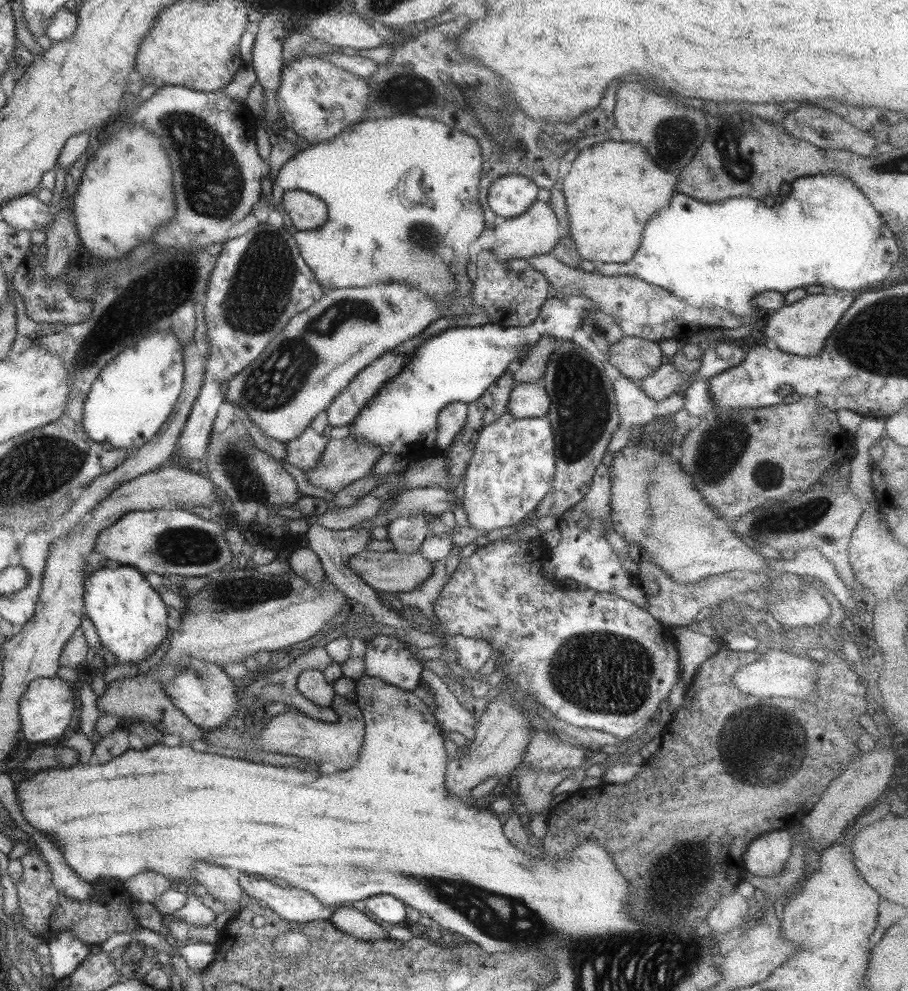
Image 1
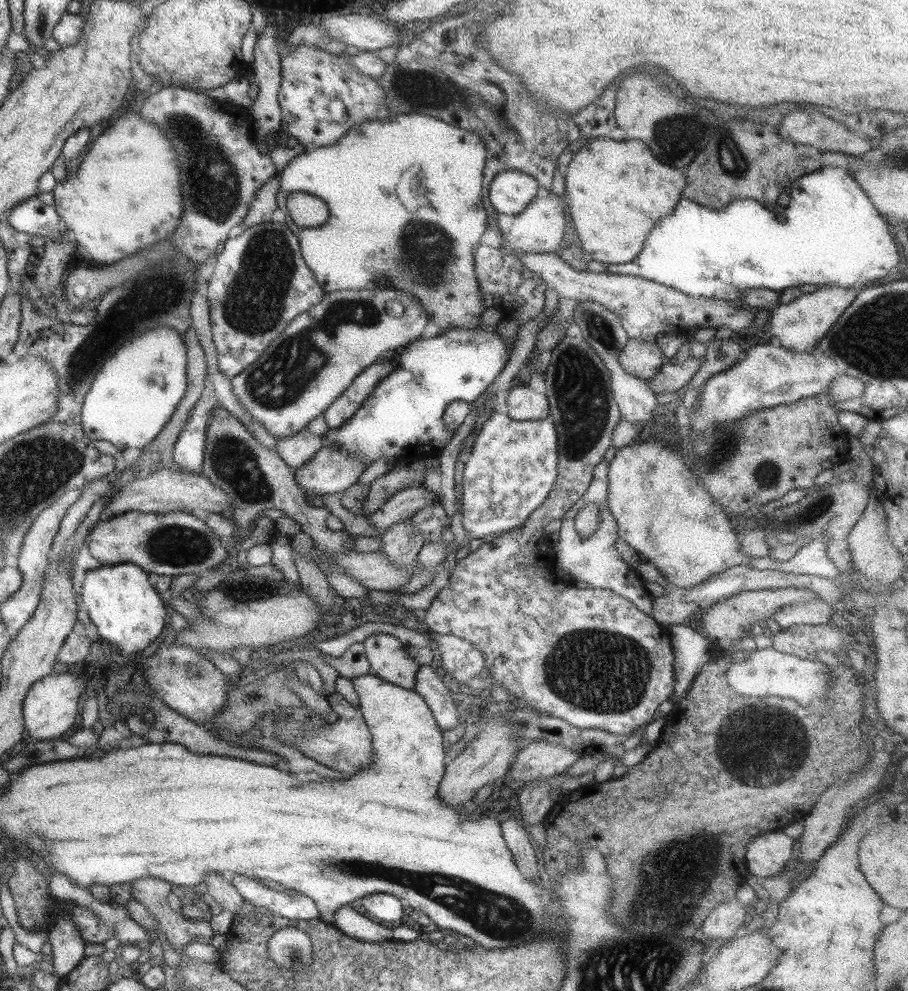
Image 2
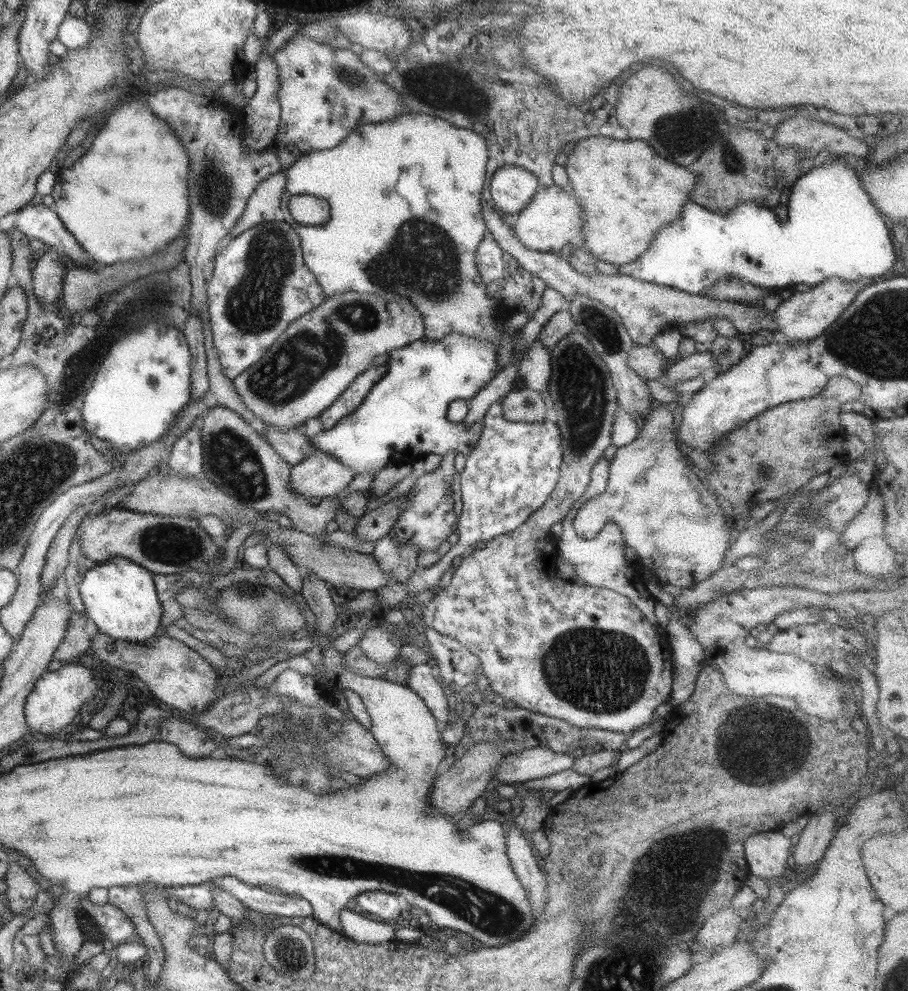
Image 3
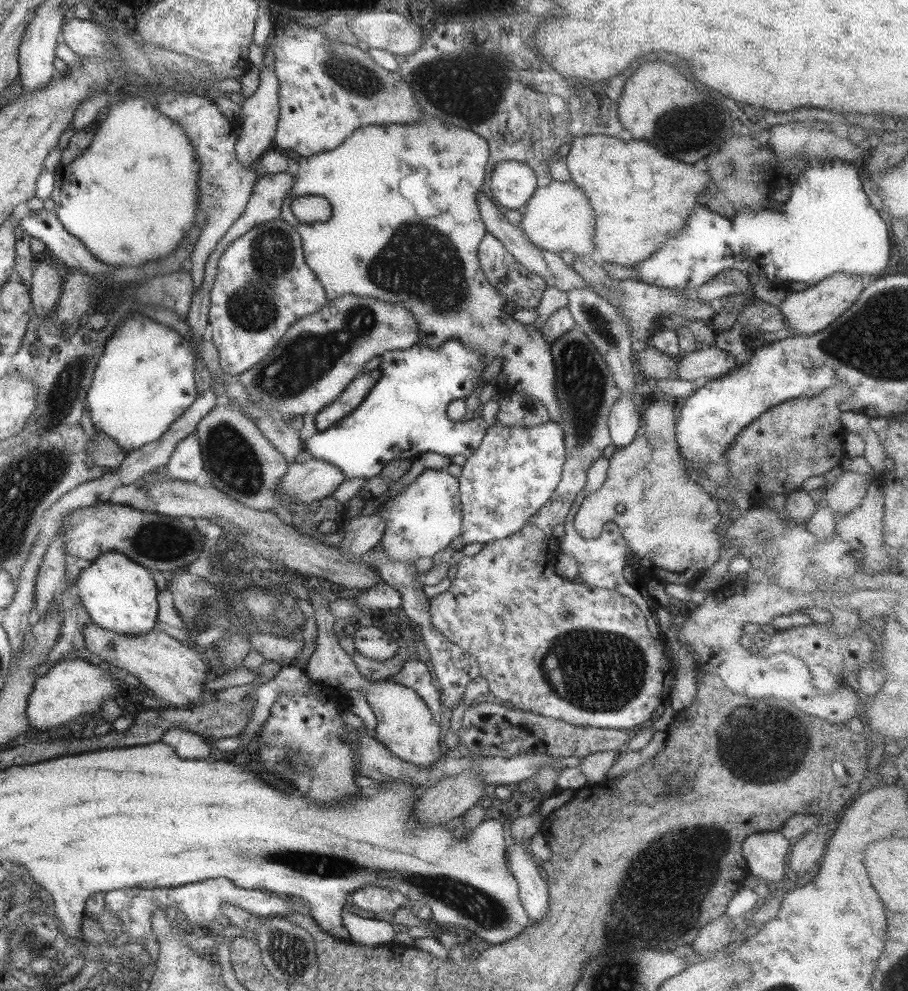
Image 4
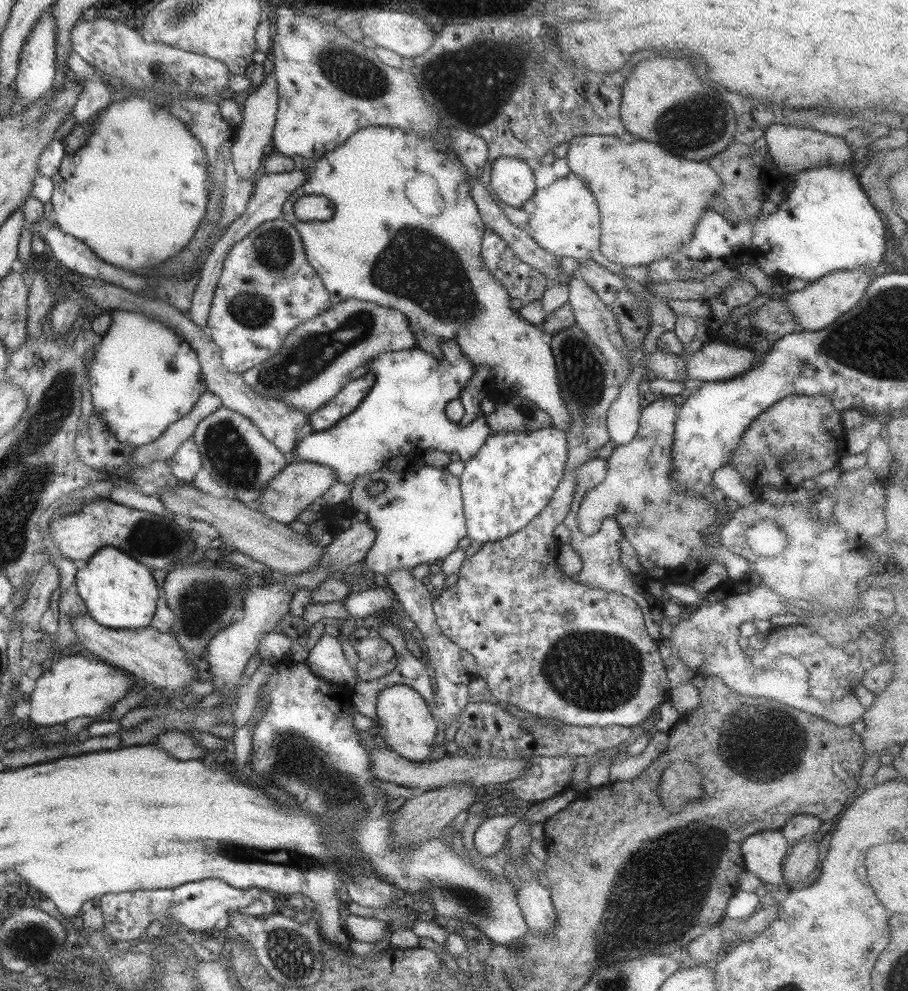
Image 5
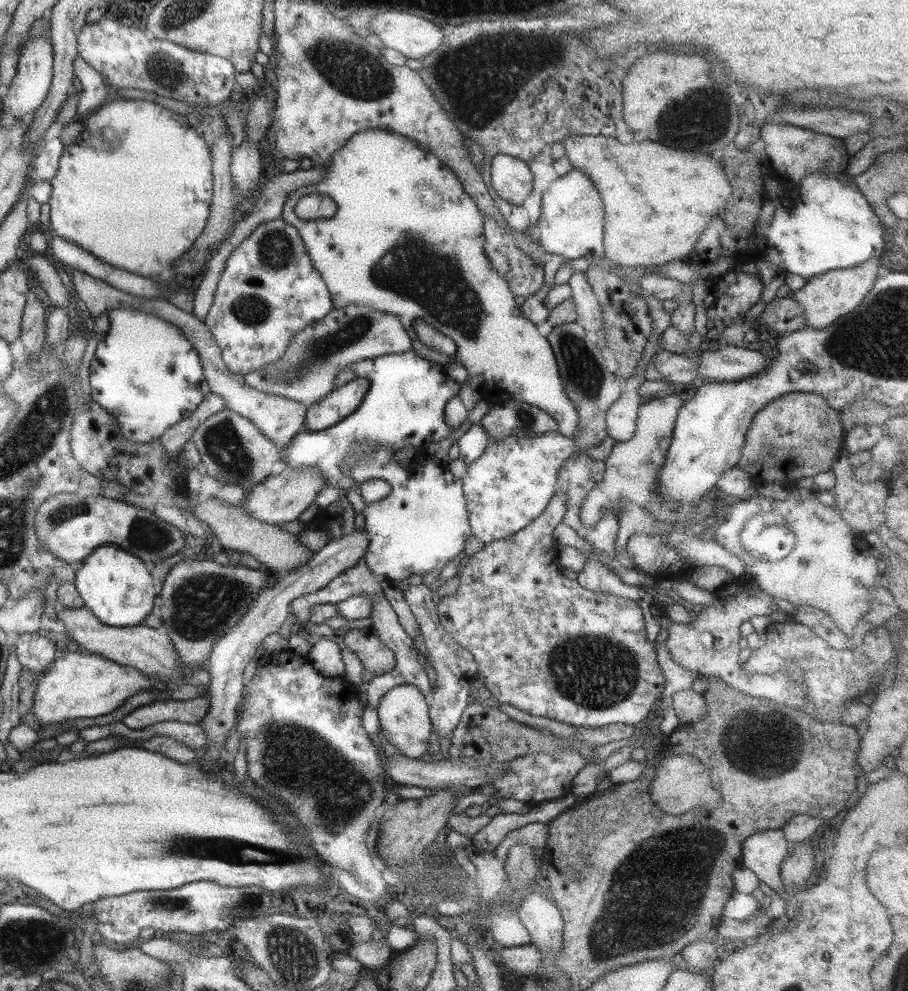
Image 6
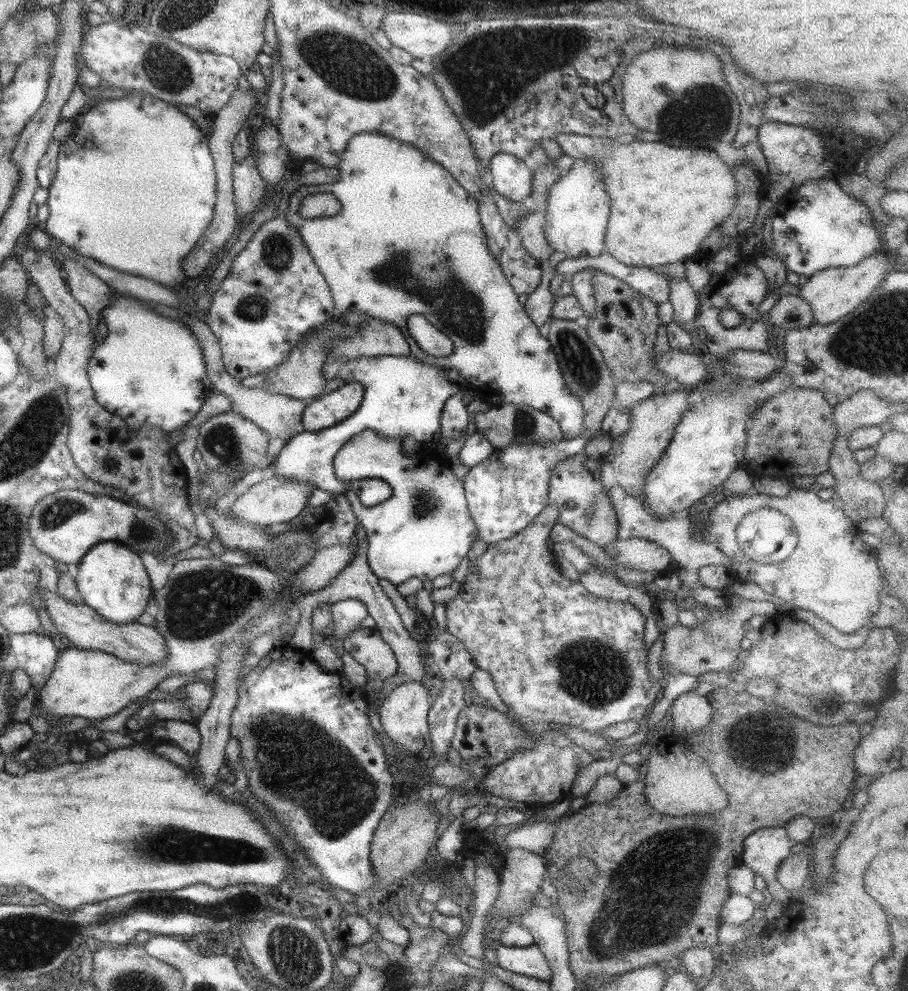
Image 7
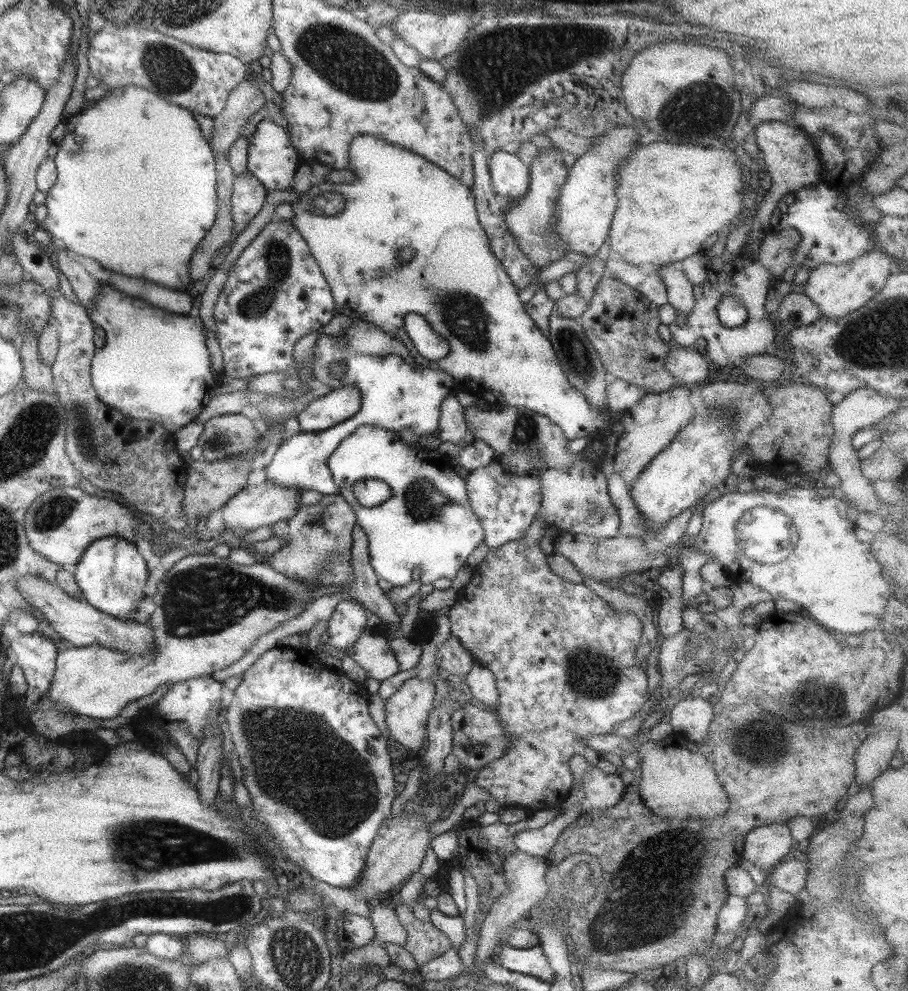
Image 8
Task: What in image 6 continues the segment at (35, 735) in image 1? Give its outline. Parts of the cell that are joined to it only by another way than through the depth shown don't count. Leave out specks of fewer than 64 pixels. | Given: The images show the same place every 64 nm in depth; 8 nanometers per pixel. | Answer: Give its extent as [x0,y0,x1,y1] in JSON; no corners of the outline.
[32,646,157,726]

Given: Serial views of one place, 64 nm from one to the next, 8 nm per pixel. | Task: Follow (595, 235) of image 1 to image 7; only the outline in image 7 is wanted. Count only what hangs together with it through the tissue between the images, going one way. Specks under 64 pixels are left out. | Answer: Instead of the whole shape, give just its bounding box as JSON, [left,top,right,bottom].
[555,133,737,269]

